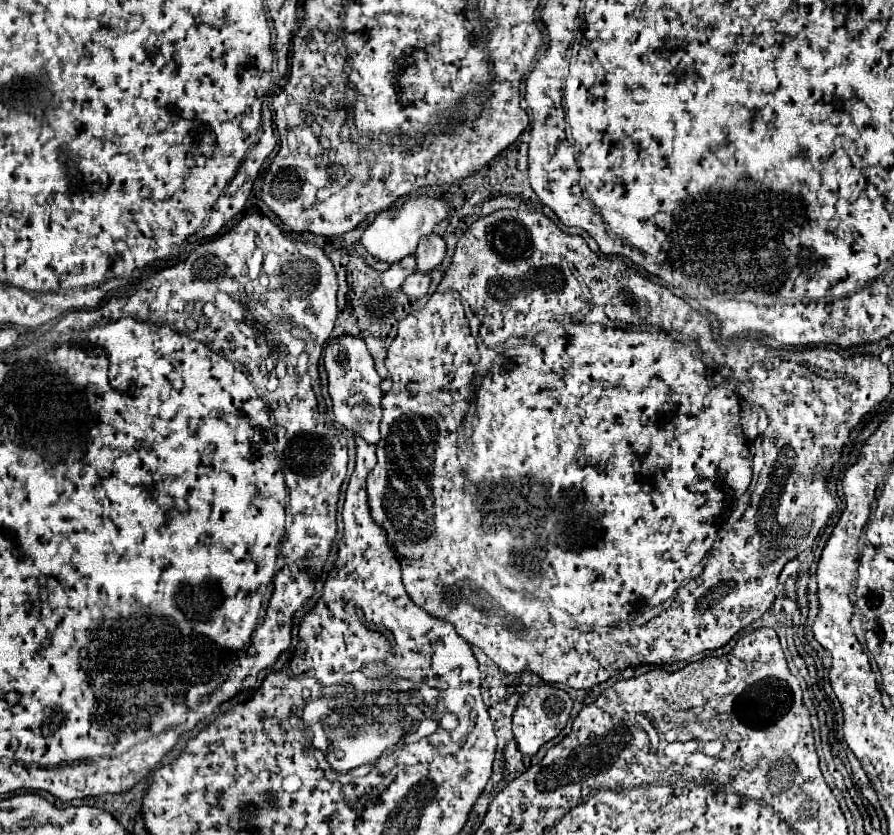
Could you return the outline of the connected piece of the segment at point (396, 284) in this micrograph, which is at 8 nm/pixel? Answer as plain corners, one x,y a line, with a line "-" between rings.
409,255
397,263
393,263
383,275
381,275
381,283
385,289
399,289
401,283
405,281
405,277
409,277
415,271
415,257

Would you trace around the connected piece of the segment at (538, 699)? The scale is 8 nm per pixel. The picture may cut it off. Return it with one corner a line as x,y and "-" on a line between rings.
541,685
541,687
531,687
521,701
517,703
517,709
513,713
513,735
517,741
517,747
521,753
533,757
541,745
557,737
557,731
561,731
571,715
573,709
573,699
569,697
567,691
551,685

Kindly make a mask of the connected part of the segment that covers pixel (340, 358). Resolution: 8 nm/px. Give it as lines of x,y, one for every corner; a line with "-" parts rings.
343,335
329,341
325,349
325,369
329,375
329,395
333,401
335,419
355,437
365,439
375,445
379,441
379,421
381,421
381,377
373,367
373,357
369,355
365,343
359,337

